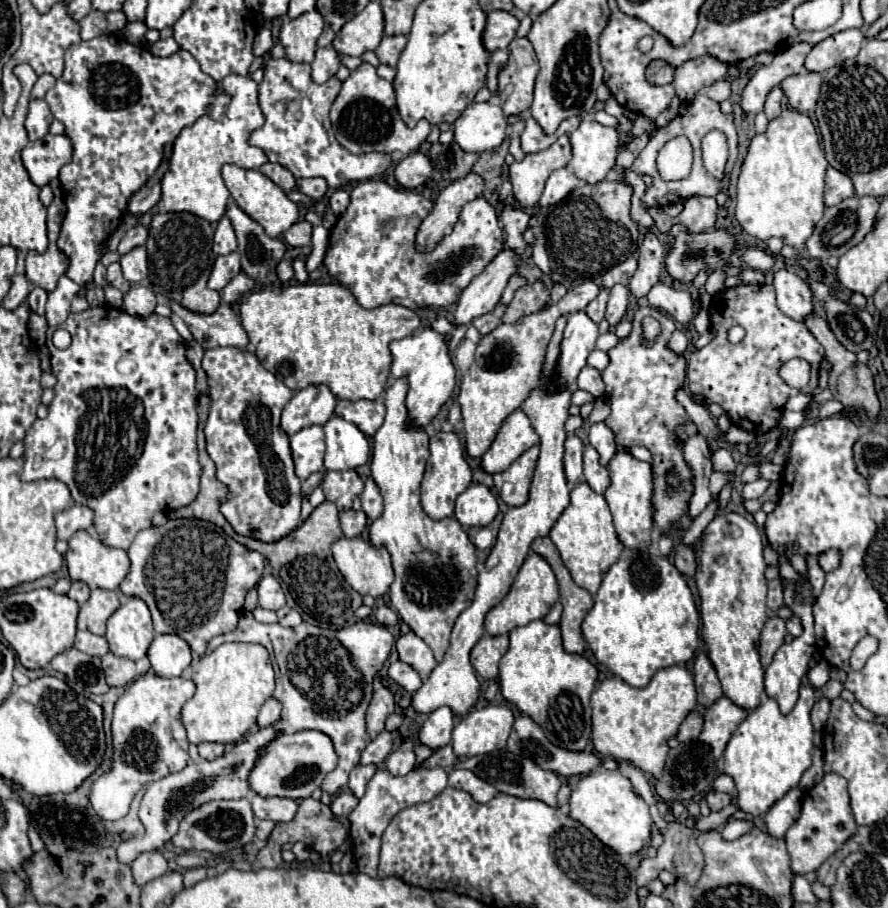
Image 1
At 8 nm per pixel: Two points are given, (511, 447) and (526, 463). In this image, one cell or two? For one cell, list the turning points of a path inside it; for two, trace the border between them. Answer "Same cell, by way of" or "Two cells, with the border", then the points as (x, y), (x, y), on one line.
Two cells, with the border (491, 478), (496, 473), (505, 471), (510, 467), (524, 451), (527, 451), (535, 444), (539, 444)

